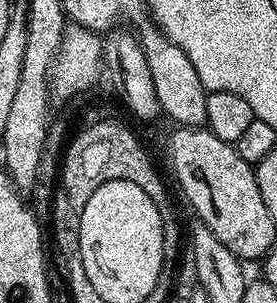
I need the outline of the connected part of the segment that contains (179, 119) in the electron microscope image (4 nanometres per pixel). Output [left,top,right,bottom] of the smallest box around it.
[141,25,209,127]

